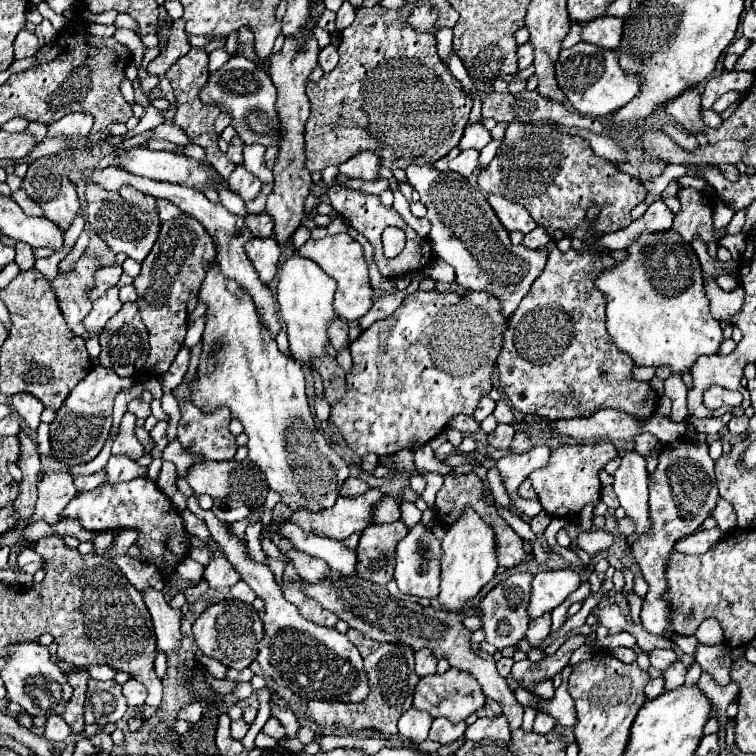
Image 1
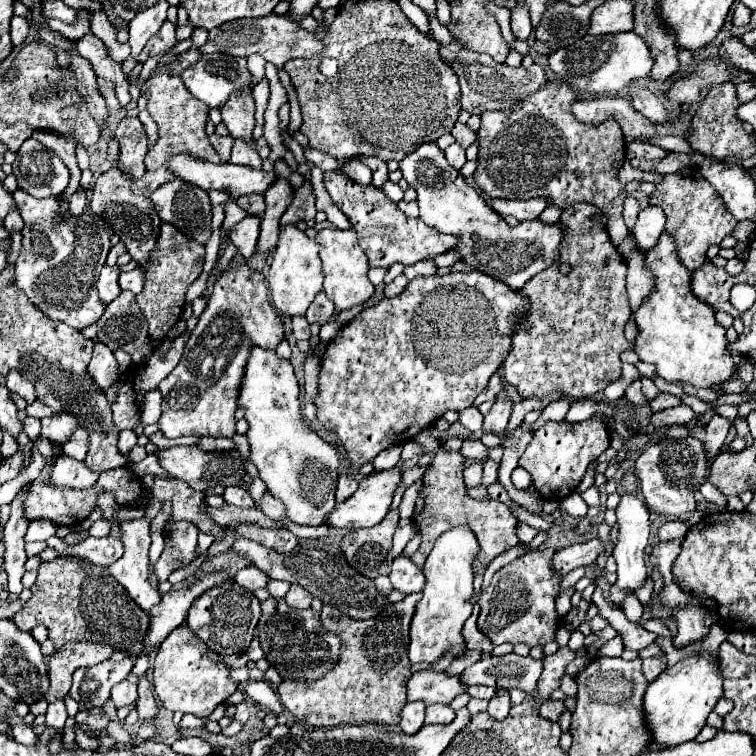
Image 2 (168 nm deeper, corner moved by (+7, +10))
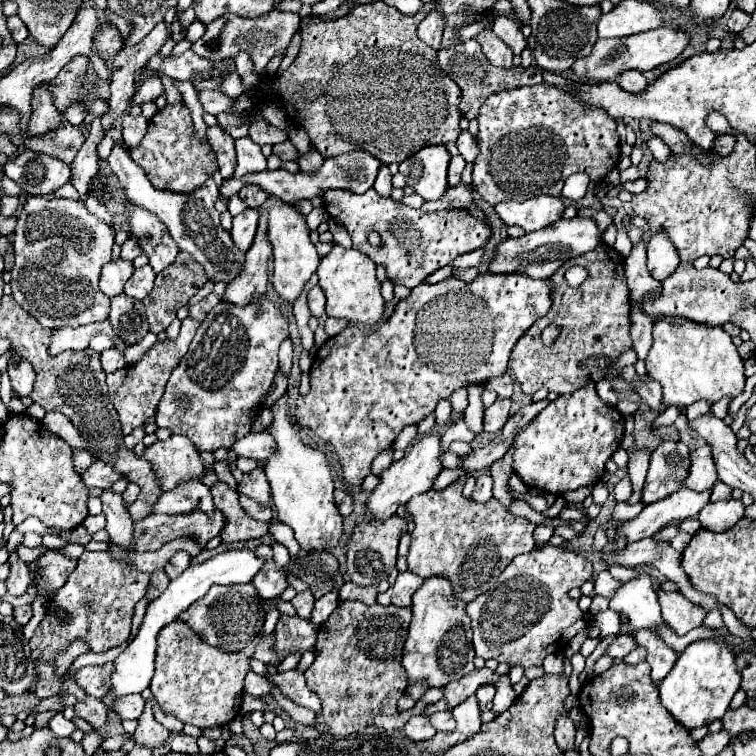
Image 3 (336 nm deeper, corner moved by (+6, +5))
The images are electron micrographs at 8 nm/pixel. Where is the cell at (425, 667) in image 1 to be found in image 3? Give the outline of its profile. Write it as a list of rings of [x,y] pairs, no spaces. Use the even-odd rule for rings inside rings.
[[[445,576],[427,578],[421,588],[413,594],[413,620],[409,624],[409,634],[403,648],[403,668],[407,670],[409,682],[427,680],[429,686],[447,686],[453,678],[461,678],[473,670],[473,642],[471,642],[471,624],[465,612],[465,602],[455,596],[451,580]]]

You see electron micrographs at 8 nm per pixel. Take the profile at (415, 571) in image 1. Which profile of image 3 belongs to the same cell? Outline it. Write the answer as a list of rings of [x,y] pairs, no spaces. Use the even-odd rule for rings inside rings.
[[[399,572],[397,576],[397,582],[395,586],[391,588],[393,590],[393,596],[391,596],[391,602],[397,604],[397,606],[411,606],[411,596],[415,594],[415,590],[421,586],[421,578],[413,572]]]

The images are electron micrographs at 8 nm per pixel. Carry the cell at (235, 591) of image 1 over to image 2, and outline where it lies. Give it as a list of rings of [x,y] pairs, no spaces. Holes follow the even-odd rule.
[[[250,565],[250,567],[240,569],[240,571],[234,575],[234,581],[236,581],[238,585],[242,585],[244,589],[248,589],[248,591],[256,591],[256,589],[260,589],[260,587],[266,587],[268,581],[270,581],[270,577],[268,577],[264,571],[256,569],[256,565]]]

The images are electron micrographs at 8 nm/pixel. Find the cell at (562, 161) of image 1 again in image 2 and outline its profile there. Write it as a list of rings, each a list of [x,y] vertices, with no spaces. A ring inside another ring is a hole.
[[[548,81],[536,93],[528,95],[516,109],[508,111],[484,111],[480,115],[482,123],[478,129],[478,167],[474,171],[474,181],[478,189],[490,199],[530,199],[544,195],[550,203],[566,209],[578,201],[592,203],[604,215],[608,215],[608,235],[616,243],[616,247],[628,237],[628,229],[622,219],[622,203],[624,203],[624,187],[616,179],[618,167],[624,163],[624,135],[620,133],[620,125],[612,119],[602,121],[600,125],[588,125],[576,121],[572,117],[572,103],[576,103],[578,93],[566,83]]]

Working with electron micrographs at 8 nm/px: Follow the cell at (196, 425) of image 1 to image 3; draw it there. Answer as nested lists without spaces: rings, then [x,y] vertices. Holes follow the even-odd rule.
[[[265,294],[255,296],[247,306],[221,302],[205,316],[187,354],[173,370],[157,406],[155,424],[187,436],[197,450],[231,448],[235,440],[249,434],[251,418],[261,410],[263,394],[279,368],[277,350],[285,338],[289,338],[287,318]]]

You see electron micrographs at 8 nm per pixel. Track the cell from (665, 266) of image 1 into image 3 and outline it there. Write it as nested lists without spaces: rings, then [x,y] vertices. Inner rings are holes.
[[[679,316],[657,318],[653,324],[653,348],[645,358],[647,374],[663,388],[663,402],[669,406],[689,406],[701,398],[715,404],[723,396],[739,396],[745,386],[743,360],[731,336],[719,326],[691,322]]]

